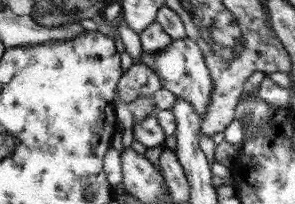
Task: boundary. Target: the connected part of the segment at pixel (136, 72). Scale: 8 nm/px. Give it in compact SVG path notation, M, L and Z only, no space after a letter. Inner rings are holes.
M133 63L118 83L116 98L132 104L139 96L152 96L161 87L162 79L156 70L144 63Z

